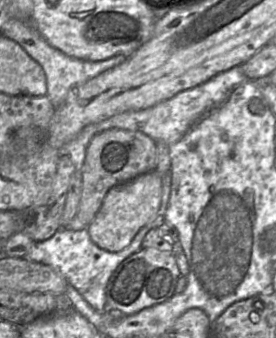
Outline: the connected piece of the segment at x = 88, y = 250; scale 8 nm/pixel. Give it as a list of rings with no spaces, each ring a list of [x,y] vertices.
[[[157,214],[152,221],[139,230],[131,243],[119,252],[109,252],[98,247],[92,241],[87,228],[77,231],[60,228],[51,238],[36,242],[24,258],[31,262],[51,266],[82,295],[94,310],[104,312],[106,288],[112,274],[126,258],[142,248],[142,240],[145,235],[151,229],[159,227],[164,220],[164,215]]]

